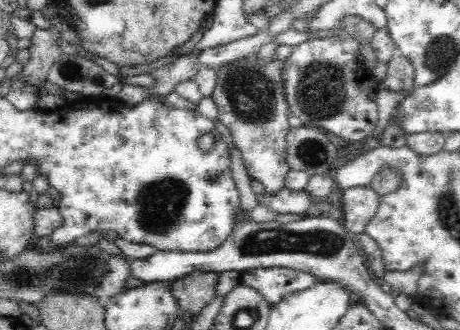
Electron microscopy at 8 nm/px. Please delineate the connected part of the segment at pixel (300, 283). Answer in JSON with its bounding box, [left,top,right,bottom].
[240,268,315,304]

